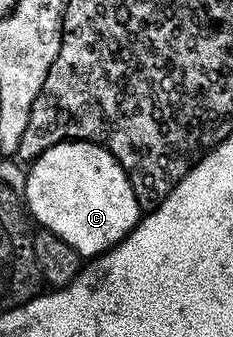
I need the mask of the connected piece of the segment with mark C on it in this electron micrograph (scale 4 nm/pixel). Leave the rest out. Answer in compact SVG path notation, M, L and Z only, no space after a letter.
M56 143L28 164L25 175L23 202L32 222L67 241L82 257L96 257L110 251L133 231L143 214L135 201L129 174L99 143Z

